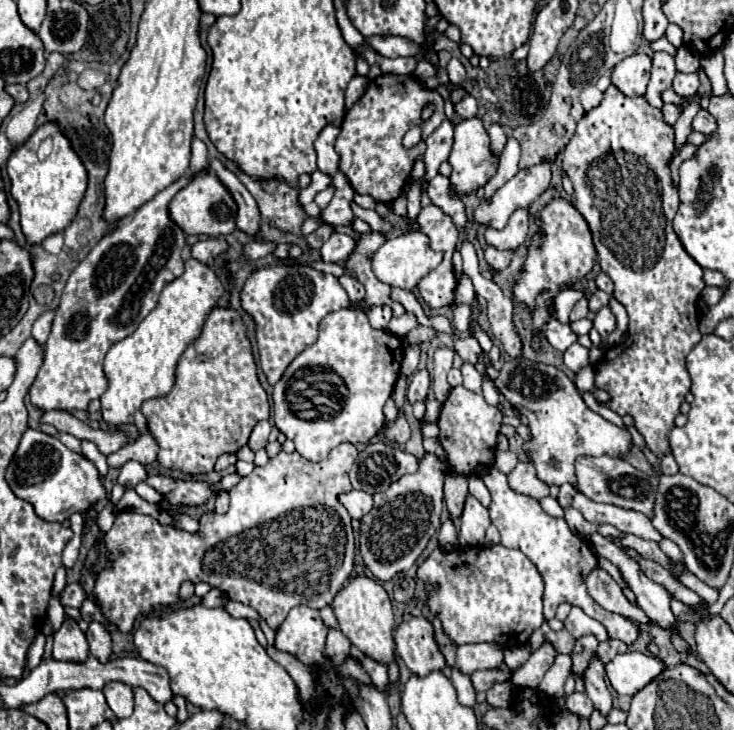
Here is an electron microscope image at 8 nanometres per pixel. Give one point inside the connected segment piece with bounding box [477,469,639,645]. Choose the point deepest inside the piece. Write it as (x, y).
(564, 559)

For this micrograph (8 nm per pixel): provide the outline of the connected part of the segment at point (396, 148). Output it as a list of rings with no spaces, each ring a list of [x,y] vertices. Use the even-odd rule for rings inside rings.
[[[379,75],[367,85],[363,97],[345,113],[341,133],[335,141],[335,149],[341,155],[339,169],[349,179],[357,193],[369,193],[377,201],[395,201],[413,169],[417,155],[425,151],[425,139],[441,125],[445,119],[443,99],[437,91],[425,89],[413,75]],[[425,105],[433,105],[431,119],[423,121],[421,113]],[[421,127],[421,143],[407,149],[403,137],[409,129]]]

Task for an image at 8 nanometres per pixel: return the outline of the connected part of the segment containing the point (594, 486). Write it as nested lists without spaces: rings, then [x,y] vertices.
[[[581,455],[581,457],[577,457],[575,473],[577,473],[577,481],[579,481],[579,491],[585,497],[589,497],[591,501],[611,503],[611,505],[617,505],[623,509],[633,509],[633,511],[639,511],[639,513],[647,515],[649,519],[653,519],[655,495],[657,495],[657,485],[659,485],[659,481],[655,477],[649,477],[649,475],[637,471],[627,461],[623,461],[619,457],[609,457],[609,455],[601,455],[601,457]]]

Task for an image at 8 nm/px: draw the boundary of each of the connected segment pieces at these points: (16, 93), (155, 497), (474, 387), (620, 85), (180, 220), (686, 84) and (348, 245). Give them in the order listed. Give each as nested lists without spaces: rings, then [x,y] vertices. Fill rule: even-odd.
[[[10,84],[5,87],[7,93],[17,101],[17,103],[25,103],[29,99],[29,93],[27,93],[27,87],[22,84]]]
[[[137,483],[137,485],[135,485],[135,493],[137,493],[141,499],[149,501],[149,503],[159,503],[159,501],[161,501],[161,495],[159,495],[153,487],[149,487],[147,483]]]
[[[463,363],[461,373],[463,373],[463,387],[467,387],[469,391],[481,393],[481,375],[477,373],[477,369],[471,363]]]
[[[635,53],[615,65],[611,83],[629,97],[645,95],[645,87],[649,83],[649,71],[651,71],[651,57],[645,53]]]
[[[199,173],[191,179],[187,187],[183,187],[173,201],[169,203],[171,219],[187,233],[187,235],[211,235],[211,237],[225,237],[237,229],[237,203],[233,201],[233,195],[225,185],[221,185],[219,177],[209,173]]]
[[[677,73],[673,79],[673,89],[677,95],[693,97],[699,89],[699,75],[697,73]]]
[[[333,233],[329,241],[321,247],[321,257],[325,263],[339,263],[347,259],[355,249],[355,239],[345,233]]]

